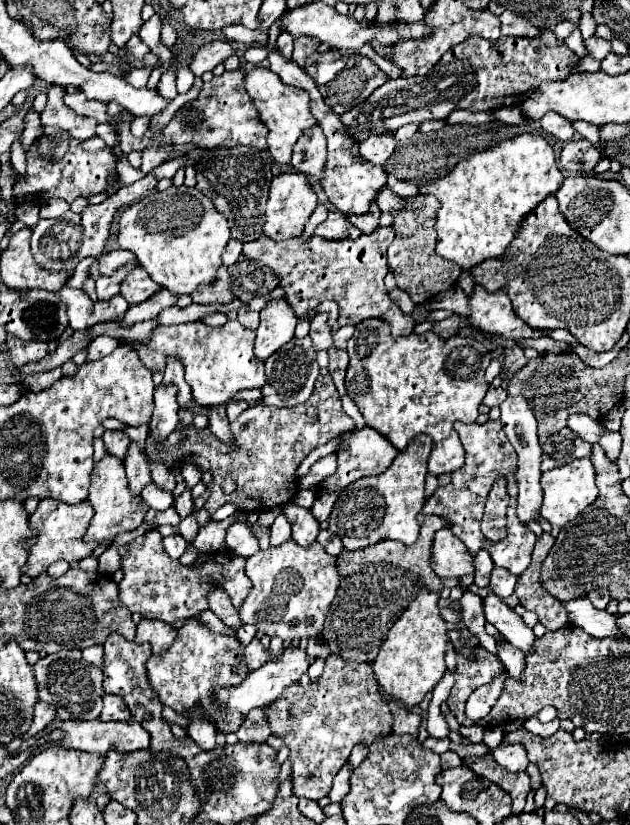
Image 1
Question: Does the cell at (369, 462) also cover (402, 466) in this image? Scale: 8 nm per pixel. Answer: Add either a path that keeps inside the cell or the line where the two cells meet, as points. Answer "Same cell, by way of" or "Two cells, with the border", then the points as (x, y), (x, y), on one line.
Two cells, with the border (341, 491), (346, 489), (353, 481), (361, 480), (363, 477), (379, 476), (381, 473), (386, 473), (400, 452)

